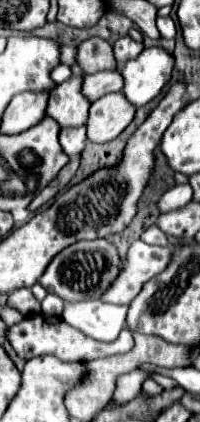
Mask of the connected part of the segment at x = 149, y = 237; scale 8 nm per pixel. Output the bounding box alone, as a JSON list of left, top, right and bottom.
[141,224,167,246]

